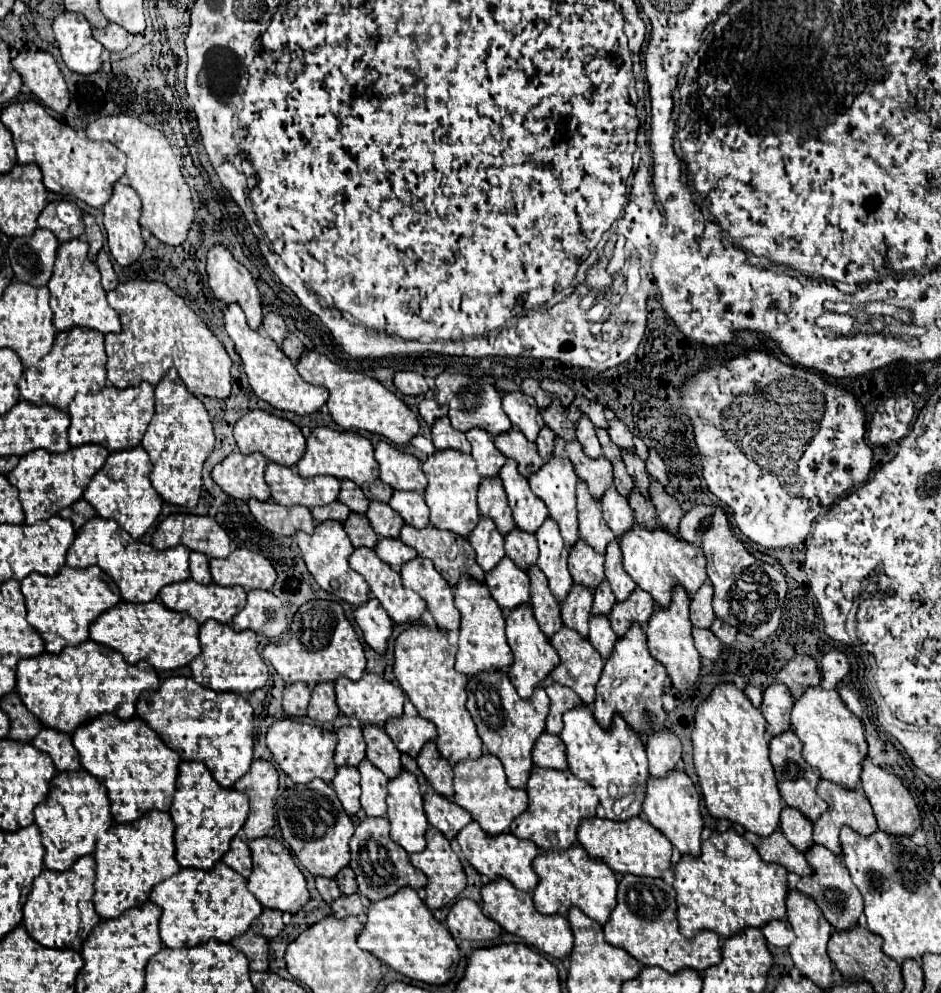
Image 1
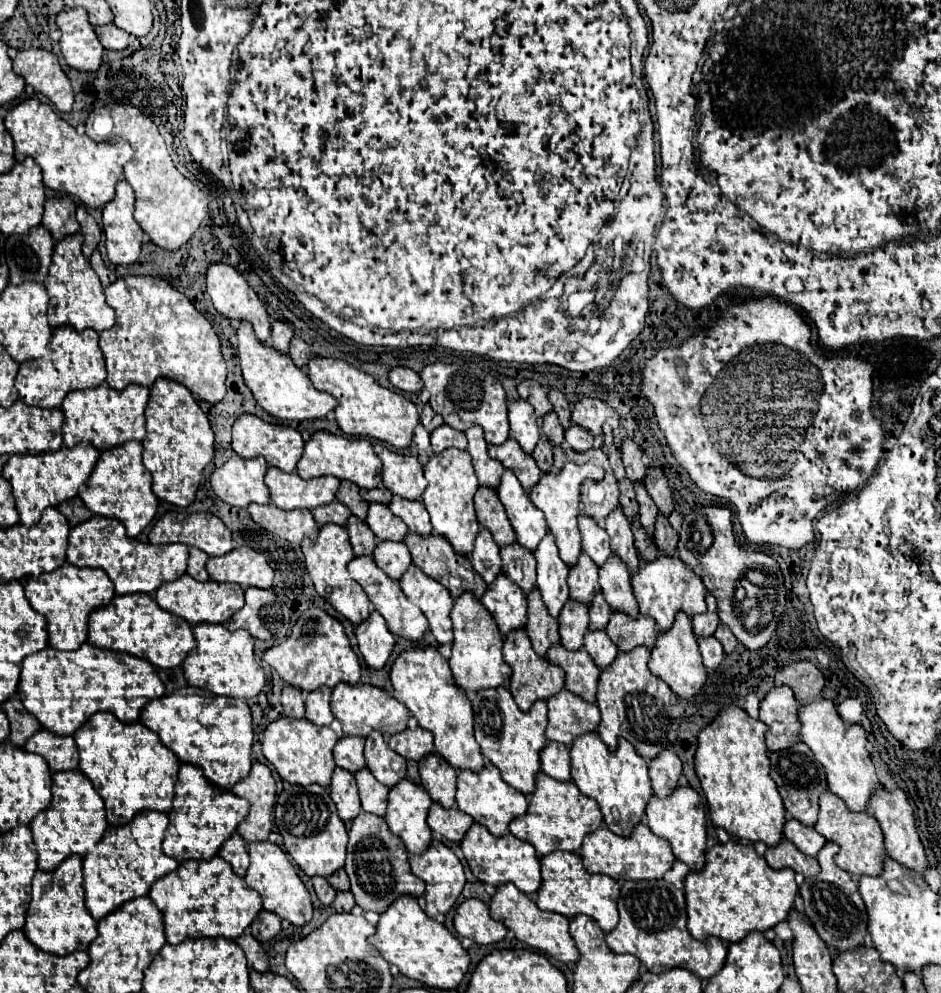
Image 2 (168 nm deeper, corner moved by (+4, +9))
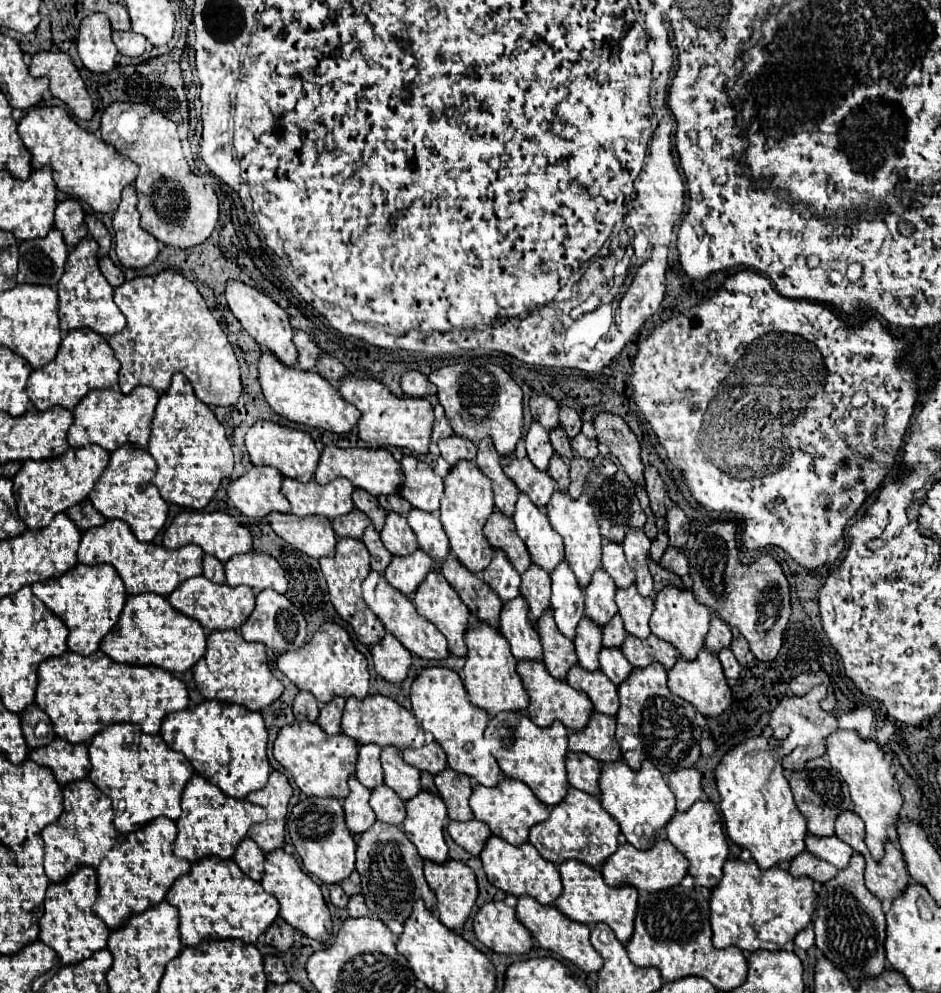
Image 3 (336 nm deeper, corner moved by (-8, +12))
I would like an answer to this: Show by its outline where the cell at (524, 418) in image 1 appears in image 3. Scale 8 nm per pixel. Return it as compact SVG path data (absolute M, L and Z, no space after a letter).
M534 421L526 433L526 451L528 451L528 459L532 461L532 465L536 465L536 469L540 471L548 469L554 449L550 445L548 431L538 421Z

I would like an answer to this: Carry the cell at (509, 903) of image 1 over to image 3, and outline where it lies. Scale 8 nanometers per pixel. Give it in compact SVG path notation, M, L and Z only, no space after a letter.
M524 895L524 897L518 897L516 915L522 921L522 925L526 929L530 929L532 937L540 943L542 949L558 953L560 957L572 961L584 973L598 973L600 967L604 965L604 959L598 955L598 951L590 943L590 929L586 925L580 925L580 923L568 919L554 905L540 905L540 903L536 903L536 899Z

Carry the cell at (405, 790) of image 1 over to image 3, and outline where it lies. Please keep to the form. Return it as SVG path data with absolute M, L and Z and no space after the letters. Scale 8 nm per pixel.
M420 791L406 801L404 833L416 845L422 859L444 863L448 861L448 845L444 841L446 807L438 795Z

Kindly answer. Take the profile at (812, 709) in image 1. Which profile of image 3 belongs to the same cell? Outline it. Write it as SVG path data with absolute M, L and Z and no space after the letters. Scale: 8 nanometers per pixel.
M840 729L826 739L826 755L836 767L836 771L844 777L850 787L850 795L854 801L854 813L866 825L866 845L876 861L884 857L884 843L888 841L888 829L892 829L900 817L902 795L900 785L890 769L890 763L884 759L882 749L874 741L864 741L856 735L856 731Z

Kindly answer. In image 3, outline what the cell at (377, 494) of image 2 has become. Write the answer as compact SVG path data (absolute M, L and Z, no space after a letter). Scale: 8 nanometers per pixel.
M380 495L378 501L380 501L380 505L384 507L386 513L394 511L394 513L400 513L400 515L408 515L408 511L412 509L412 505L408 501L404 501L400 495Z

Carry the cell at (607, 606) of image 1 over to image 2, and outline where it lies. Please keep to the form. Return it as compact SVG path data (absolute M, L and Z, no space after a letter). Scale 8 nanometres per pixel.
M598 592L590 604L590 630L598 630L598 628L606 628L608 620L610 620L610 606L608 602L604 602L604 594Z

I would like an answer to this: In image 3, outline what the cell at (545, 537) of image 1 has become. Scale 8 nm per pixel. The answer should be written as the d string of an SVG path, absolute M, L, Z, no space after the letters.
M562 561L552 573L552 609L558 631L564 637L574 639L576 627L584 617L584 591L576 583L566 561Z

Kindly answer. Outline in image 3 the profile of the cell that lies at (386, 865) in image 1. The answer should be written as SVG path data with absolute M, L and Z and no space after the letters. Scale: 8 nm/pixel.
M376 821L366 833L360 835L356 851L356 871L362 877L362 895L366 897L366 905L374 913L374 917L384 923L390 919L404 923L418 899L428 905L428 911L434 911L436 897L432 895L424 879L422 865L424 859L420 859L416 847L400 827Z

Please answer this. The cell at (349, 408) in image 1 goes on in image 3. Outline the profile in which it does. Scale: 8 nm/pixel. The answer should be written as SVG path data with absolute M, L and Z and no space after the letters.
M344 377L340 381L342 397L356 405L356 409L362 413L362 419L358 421L358 435L362 441L366 441L372 447L400 447L408 449L416 455L428 453L430 433L434 425L434 407L428 399L414 399L414 397L394 397L382 383L374 379L350 379Z

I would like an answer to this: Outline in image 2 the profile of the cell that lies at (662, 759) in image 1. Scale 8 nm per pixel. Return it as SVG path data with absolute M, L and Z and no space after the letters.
M668 746L656 758L652 758L648 766L650 766L650 780L654 792L660 798L668 796L678 786L678 778L682 772L682 762L678 754Z

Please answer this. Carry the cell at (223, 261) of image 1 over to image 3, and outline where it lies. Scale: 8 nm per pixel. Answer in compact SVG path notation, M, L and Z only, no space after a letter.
M230 281L226 285L226 301L228 301L228 307L230 311L234 313L234 317L242 323L242 327L254 337L254 341L268 349L272 355L278 357L278 361L282 361L284 365L296 365L296 359L298 359L298 351L292 343L292 335L294 335L294 329L288 321L288 315L286 311L274 303L268 295L256 291L254 287L248 287L244 283L238 283L238 281Z

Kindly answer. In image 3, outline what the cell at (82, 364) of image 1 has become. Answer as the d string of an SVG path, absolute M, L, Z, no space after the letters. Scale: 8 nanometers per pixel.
M76 329L62 339L54 361L44 365L42 369L32 371L32 375L28 377L26 391L32 405L40 411L46 411L56 405L72 411L86 393L94 389L110 389L112 385L116 385L118 371L120 363L116 363L116 357L112 355L112 349L104 341L104 337L96 335L90 329Z

